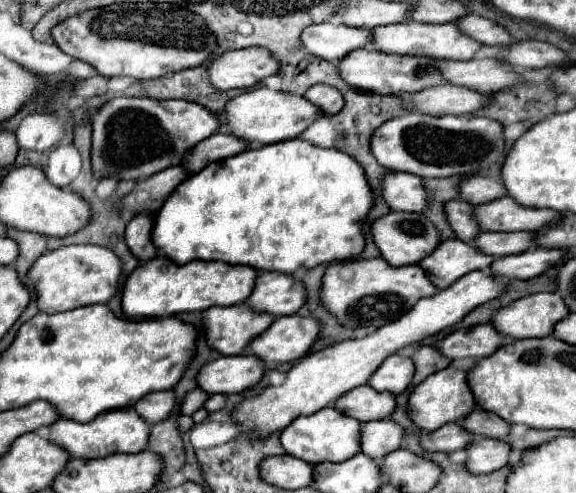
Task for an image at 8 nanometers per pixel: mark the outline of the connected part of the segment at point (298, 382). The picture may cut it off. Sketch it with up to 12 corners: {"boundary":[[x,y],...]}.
{"boundary":[[471,271],[401,319],[305,355],[233,411],[259,437],[365,385],[389,355],[505,293]]}

